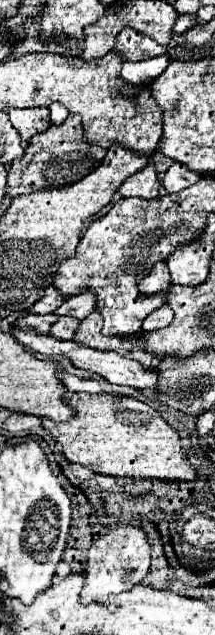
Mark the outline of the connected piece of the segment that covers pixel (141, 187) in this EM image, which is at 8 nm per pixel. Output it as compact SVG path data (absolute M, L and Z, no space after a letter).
M153 163L137 171L135 175L127 177L123 185L119 187L119 193L123 197L143 197L143 199L153 199L159 195L159 179L157 179L157 169Z

